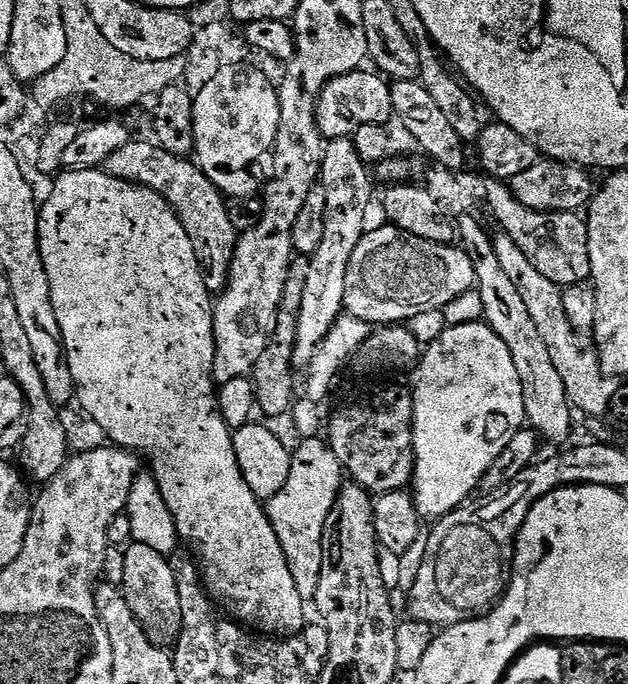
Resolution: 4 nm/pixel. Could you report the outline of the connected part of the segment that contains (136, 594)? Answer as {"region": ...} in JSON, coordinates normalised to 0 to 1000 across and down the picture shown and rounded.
{"region":[[[215,792],[205,794],[197,807],[197,854],[194,864],[207,892],[213,892],[213,904],[226,915],[232,933],[253,947],[268,950],[287,933],[290,915],[290,886],[283,874],[280,836],[275,835],[269,814]]]}

